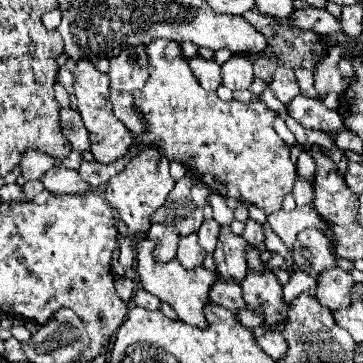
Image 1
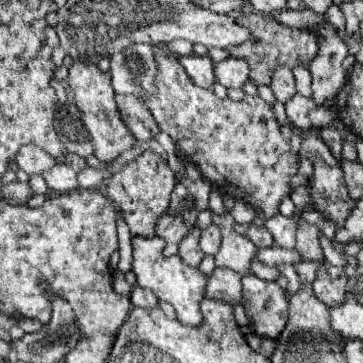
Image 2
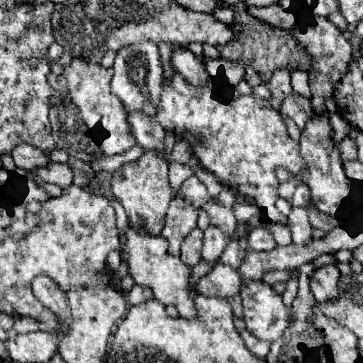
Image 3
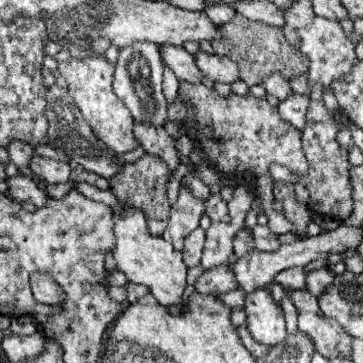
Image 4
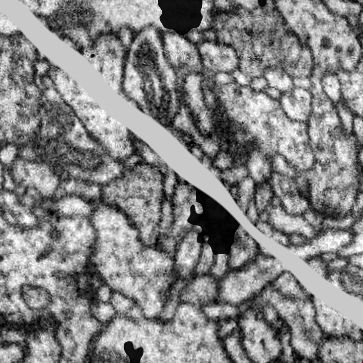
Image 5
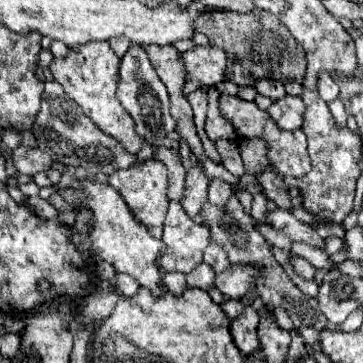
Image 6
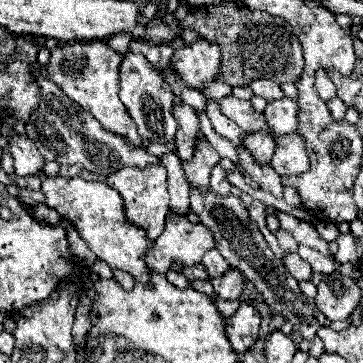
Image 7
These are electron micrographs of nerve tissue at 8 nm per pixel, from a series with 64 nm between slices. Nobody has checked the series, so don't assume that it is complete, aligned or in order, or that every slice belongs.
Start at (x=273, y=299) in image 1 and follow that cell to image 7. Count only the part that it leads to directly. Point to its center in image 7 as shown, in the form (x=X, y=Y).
(x=280, y=349)

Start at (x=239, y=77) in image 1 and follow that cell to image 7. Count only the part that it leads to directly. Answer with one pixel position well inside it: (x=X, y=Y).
(x=199, y=63)

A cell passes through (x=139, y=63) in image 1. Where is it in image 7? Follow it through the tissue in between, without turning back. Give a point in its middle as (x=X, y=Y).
(x=149, y=100)

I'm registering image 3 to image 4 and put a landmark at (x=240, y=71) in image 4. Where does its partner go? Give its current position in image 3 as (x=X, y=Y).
(x=240, y=71)

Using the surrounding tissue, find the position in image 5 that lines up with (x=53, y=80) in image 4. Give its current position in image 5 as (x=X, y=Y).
(x=48, y=86)

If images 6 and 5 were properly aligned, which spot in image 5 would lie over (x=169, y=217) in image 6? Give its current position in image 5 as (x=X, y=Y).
(x=164, y=224)

